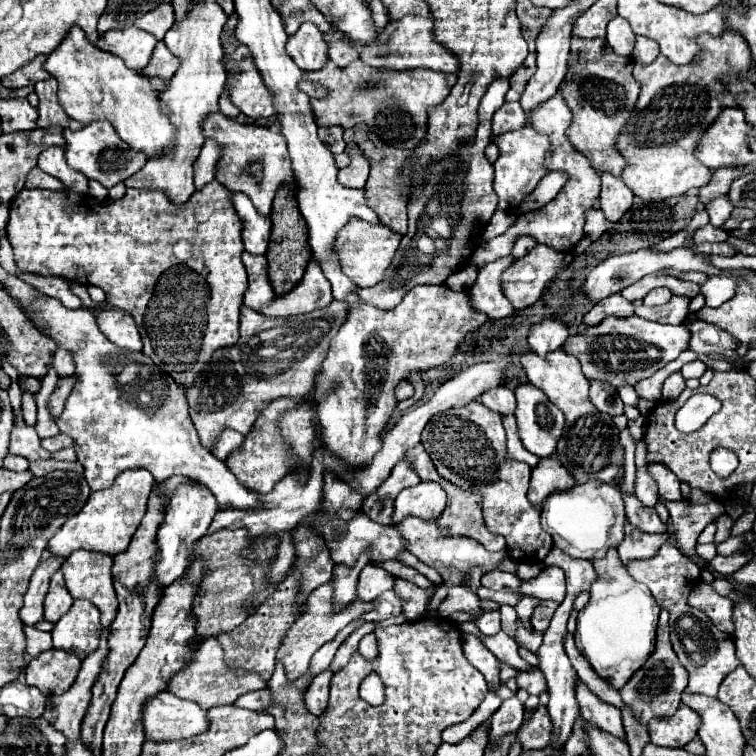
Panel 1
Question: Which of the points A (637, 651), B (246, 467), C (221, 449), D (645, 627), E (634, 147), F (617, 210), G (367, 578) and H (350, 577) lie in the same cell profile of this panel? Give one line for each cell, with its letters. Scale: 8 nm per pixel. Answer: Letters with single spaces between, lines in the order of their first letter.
A D
B
C
E
F
G
H

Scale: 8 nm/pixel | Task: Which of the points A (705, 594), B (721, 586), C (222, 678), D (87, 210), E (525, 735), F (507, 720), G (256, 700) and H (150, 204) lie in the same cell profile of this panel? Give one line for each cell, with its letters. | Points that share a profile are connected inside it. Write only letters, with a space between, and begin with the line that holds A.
A
B
C
D H
E
F
G

